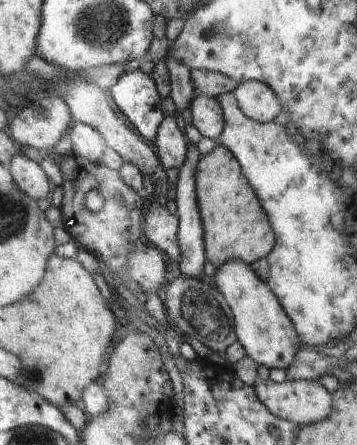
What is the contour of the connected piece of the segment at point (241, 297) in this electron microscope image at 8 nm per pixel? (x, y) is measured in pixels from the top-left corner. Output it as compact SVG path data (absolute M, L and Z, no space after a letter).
M240 259L223 263L216 268L214 275L214 285L232 309L237 341L244 347L246 355L268 369L286 370L296 361L297 351L302 347L300 336L273 289L268 283L264 283L250 269L250 264L242 263Z

